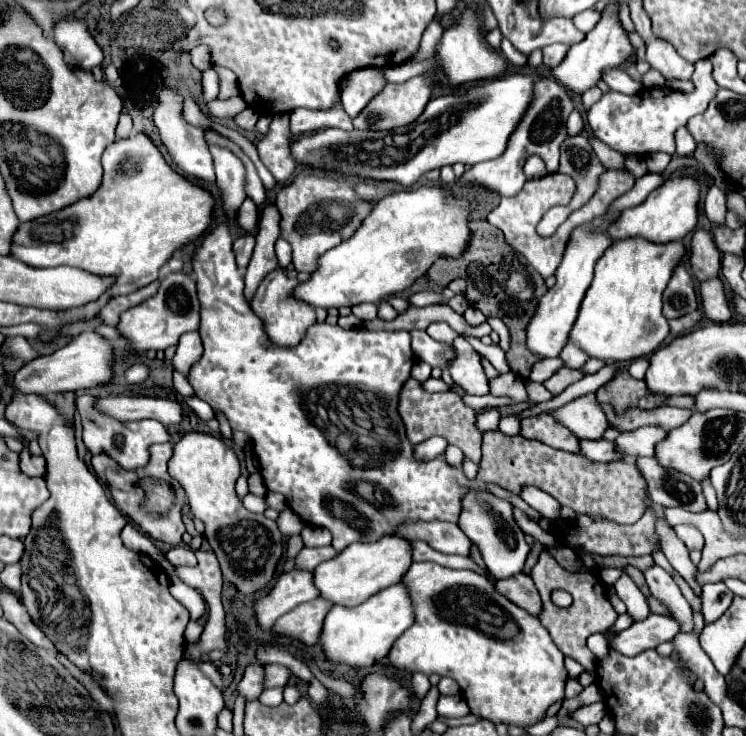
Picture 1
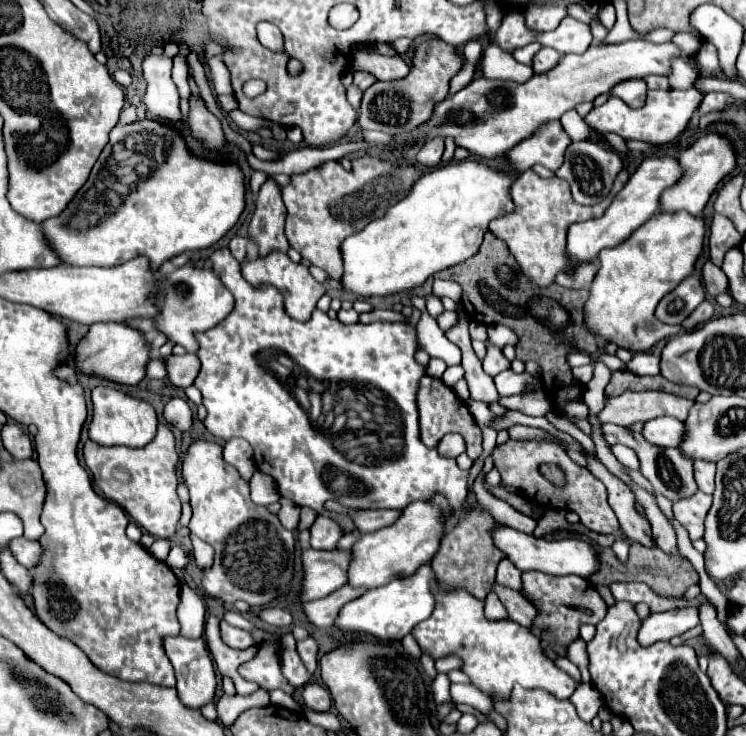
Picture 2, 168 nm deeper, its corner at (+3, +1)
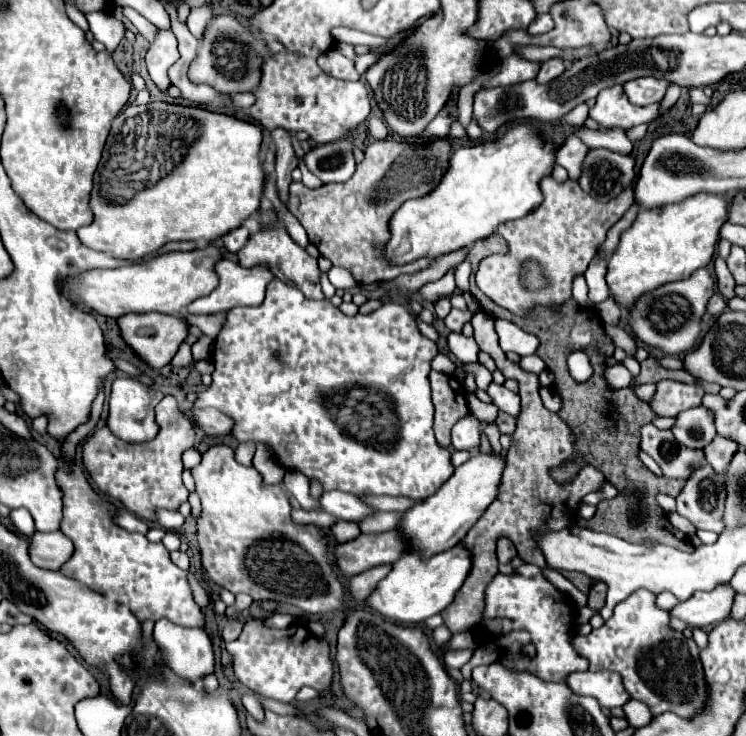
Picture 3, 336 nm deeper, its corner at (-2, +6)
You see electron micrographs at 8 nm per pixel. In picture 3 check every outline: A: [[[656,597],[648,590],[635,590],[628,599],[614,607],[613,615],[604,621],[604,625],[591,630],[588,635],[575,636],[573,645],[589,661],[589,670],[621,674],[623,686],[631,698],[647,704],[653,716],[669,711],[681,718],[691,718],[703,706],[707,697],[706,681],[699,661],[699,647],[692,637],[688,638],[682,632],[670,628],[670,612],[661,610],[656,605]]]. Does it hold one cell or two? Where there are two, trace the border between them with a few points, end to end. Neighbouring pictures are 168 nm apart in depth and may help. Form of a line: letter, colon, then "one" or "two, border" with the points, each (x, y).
A: one

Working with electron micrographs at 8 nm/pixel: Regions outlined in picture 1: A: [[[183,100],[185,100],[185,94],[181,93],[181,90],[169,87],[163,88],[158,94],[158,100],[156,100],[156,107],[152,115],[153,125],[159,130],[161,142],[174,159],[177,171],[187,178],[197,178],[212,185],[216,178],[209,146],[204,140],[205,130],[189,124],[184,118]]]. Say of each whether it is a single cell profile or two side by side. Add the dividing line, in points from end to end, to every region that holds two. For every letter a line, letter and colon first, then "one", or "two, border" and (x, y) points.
A: one

